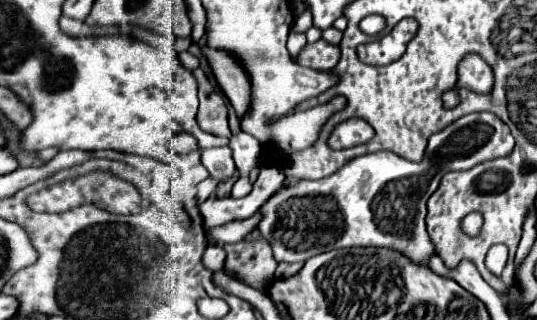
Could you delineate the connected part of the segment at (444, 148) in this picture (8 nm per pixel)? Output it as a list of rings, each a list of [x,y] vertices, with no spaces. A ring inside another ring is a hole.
[[[475,112],[451,122],[443,128],[433,140],[429,140],[427,154],[423,162],[409,162],[395,152],[381,150],[373,154],[363,154],[345,162],[335,174],[321,180],[301,180],[293,188],[281,188],[269,202],[261,208],[263,220],[259,222],[261,236],[271,244],[273,258],[277,262],[305,262],[311,256],[329,252],[335,248],[353,248],[353,246],[385,246],[401,250],[407,258],[417,264],[425,264],[435,248],[429,240],[425,228],[427,198],[437,190],[439,178],[451,170],[469,170],[475,164],[485,160],[507,156],[515,146],[515,138],[509,126],[491,112]]]

